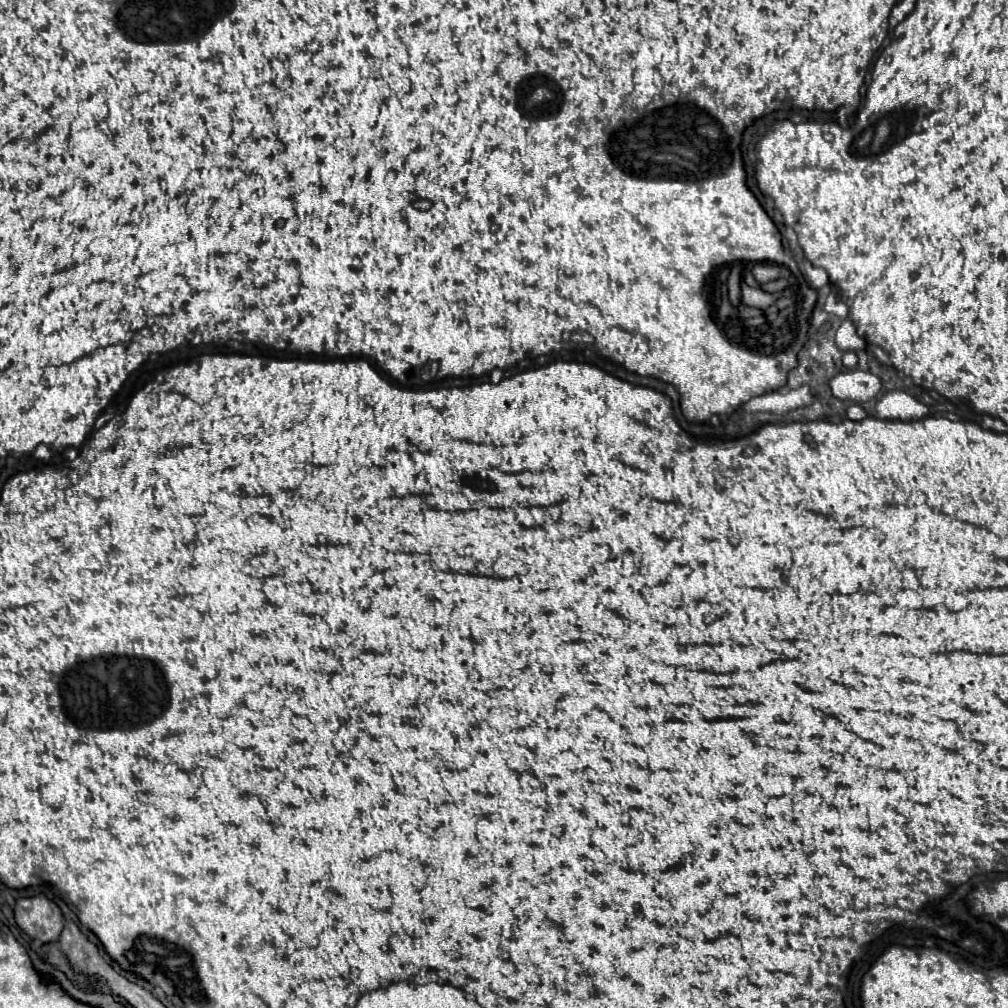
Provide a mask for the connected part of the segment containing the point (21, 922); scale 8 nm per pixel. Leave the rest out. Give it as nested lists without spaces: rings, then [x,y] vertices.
[[[45,896],[19,898],[15,904],[15,922],[25,934],[43,944],[57,942],[65,926],[61,910]]]

